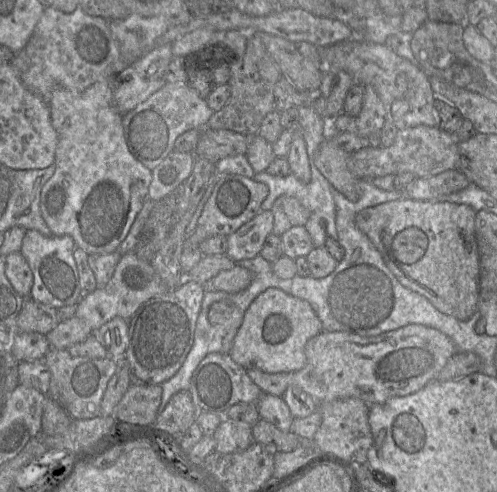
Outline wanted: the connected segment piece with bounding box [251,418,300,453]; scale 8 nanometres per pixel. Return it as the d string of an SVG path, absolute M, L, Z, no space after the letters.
M259 419L252 427L253 440L264 445L272 453L290 452L300 445L299 437L292 432L283 432L264 419Z

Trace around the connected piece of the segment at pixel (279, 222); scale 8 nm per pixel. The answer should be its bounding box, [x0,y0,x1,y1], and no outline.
[271,196,309,237]

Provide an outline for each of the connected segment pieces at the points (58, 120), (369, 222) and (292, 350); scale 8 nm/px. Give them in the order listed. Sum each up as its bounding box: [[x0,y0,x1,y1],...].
[[40,78,152,254],[355,198,479,321],[228,288,321,374]]

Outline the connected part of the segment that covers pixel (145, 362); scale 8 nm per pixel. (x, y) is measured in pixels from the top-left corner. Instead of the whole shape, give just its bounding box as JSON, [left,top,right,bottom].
[124,281,206,384]

